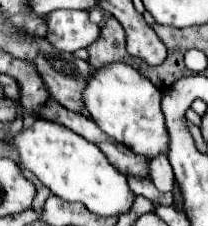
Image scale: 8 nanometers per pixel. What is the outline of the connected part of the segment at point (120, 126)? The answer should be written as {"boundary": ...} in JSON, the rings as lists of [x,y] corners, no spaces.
{"boundary":[[[109,63],[103,69],[93,69],[83,89],[83,103],[99,129],[115,141],[131,147],[135,153],[147,155],[149,159],[159,153],[167,153],[169,137],[165,117],[161,113],[161,91],[155,89],[153,83],[135,67],[127,63]]]}

